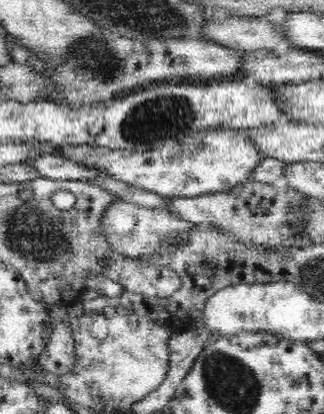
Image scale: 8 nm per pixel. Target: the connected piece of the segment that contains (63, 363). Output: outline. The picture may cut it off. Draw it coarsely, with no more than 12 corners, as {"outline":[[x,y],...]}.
{"outline":[[45,321],[51,335],[37,362],[47,373],[69,373],[75,361],[72,329]]}

